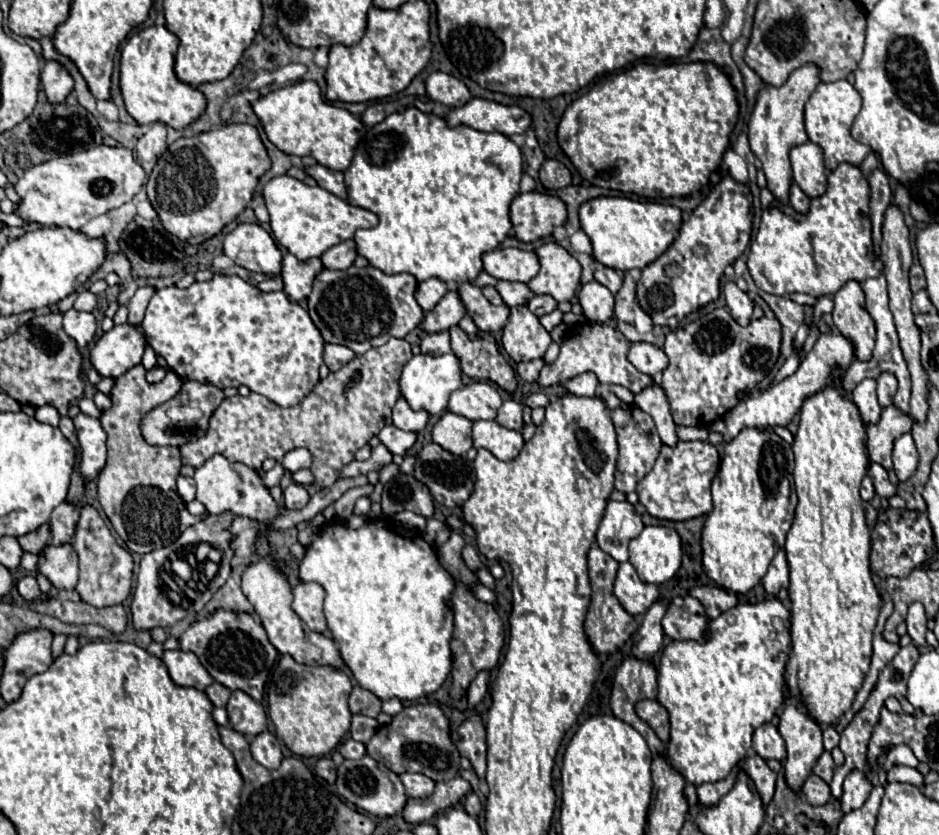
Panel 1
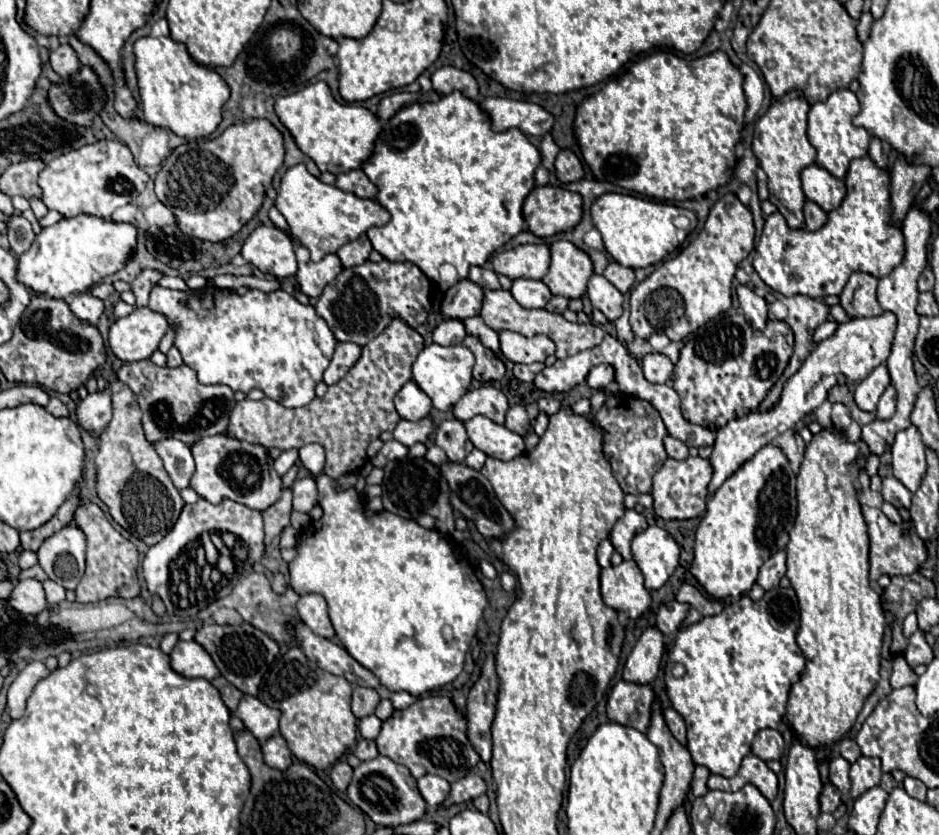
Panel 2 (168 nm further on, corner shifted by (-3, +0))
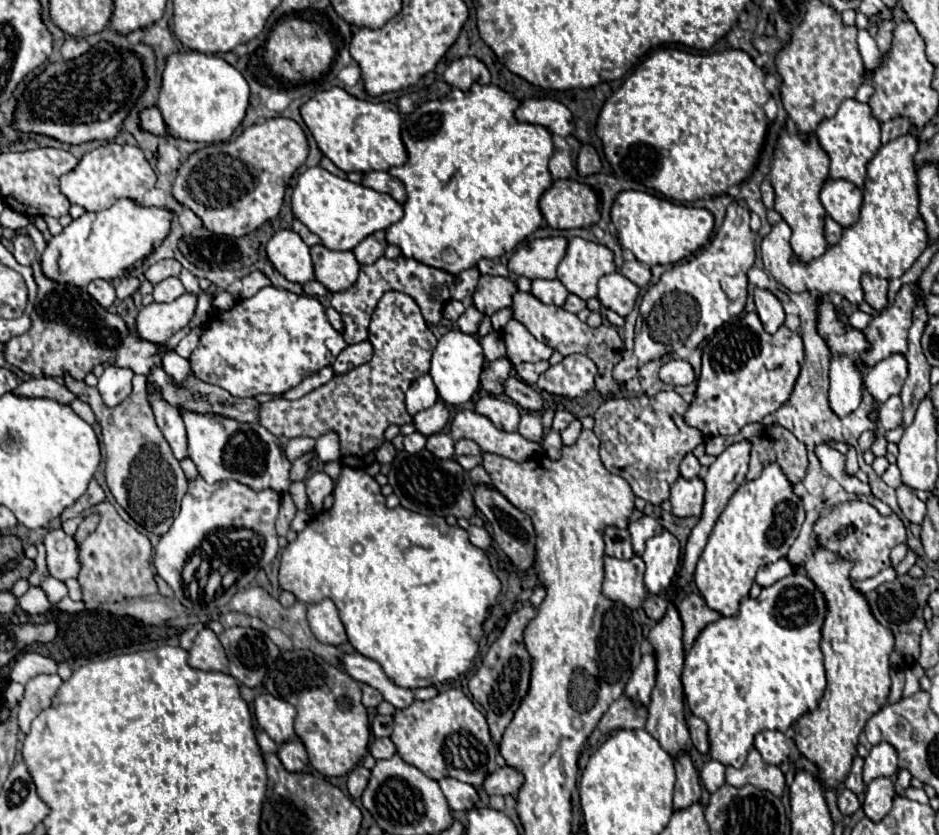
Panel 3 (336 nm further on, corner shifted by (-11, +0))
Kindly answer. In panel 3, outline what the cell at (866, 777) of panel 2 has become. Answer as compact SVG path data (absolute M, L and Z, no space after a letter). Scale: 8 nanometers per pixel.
M877 744L871 748L869 756L865 758L863 766L863 782L869 784L875 778L887 776L891 778L897 772L897 752L891 748L891 744Z

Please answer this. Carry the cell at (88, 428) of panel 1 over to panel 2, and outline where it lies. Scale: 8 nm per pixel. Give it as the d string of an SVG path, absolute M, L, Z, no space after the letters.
M105 384L103 390L95 390L85 396L77 404L77 424L83 426L87 432L91 432L93 438L97 438L99 432L103 432L111 420L111 386Z

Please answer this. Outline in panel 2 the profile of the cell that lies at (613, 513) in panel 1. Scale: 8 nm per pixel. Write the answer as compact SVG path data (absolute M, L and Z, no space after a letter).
M627 510L625 516L613 526L611 530L611 542L615 546L615 550L623 556L623 560L631 560L631 540L635 534L643 532L647 528L647 522L641 514L637 514L635 510Z

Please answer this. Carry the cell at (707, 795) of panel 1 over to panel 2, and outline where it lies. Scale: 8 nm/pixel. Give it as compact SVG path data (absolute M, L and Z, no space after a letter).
M745 756L741 762L739 772L733 778L723 778L723 776L715 776L711 774L707 786L709 790L739 790L745 784L753 784L761 790L761 794L771 802L778 792L778 777L769 770L769 766L757 758L757 756Z

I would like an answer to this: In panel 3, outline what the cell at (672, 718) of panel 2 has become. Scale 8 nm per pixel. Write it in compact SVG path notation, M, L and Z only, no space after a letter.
M689 716L687 718L687 728L691 732L691 742L693 746L701 752L701 754L707 754L709 750L709 738L707 738L707 724L695 716Z

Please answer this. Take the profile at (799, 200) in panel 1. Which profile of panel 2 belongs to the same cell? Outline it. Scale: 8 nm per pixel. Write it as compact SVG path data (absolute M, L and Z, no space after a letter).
M805 202L805 224L809 232L819 230L827 222L827 214L815 204L815 202Z

